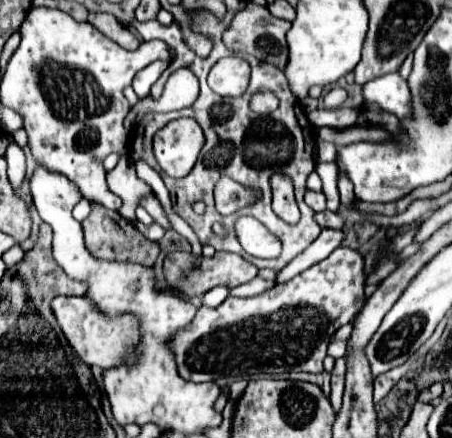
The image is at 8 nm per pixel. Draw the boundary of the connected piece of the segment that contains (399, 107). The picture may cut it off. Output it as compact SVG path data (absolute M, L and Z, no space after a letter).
M399 74L379 76L363 86L363 104L359 108L379 106L397 118L409 114L409 88Z

